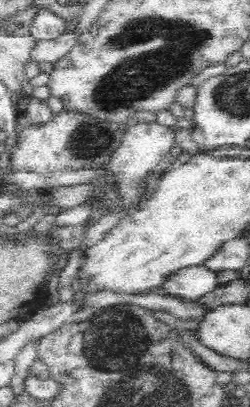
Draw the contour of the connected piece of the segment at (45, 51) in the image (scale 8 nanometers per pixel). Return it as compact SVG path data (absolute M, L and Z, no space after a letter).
M70 32L53 40L37 42L29 53L29 59L32 63L40 63L44 68L48 68L58 59L62 59L72 47L79 46L81 39L75 32Z

